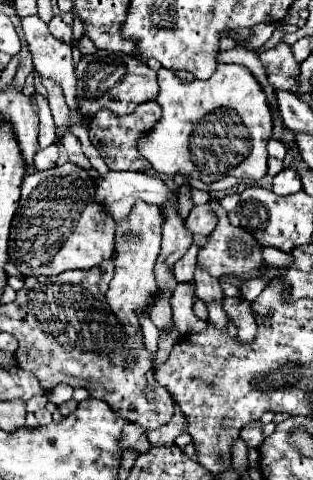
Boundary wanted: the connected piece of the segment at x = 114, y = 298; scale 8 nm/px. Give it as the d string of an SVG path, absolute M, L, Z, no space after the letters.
M135 203L131 209L131 215L127 221L119 223L115 229L117 243L115 243L115 277L111 279L109 291L107 291L107 303L111 305L113 313L129 331L139 329L139 321L135 311L139 307L149 309L149 299L153 299L153 291L157 291L155 279L153 279L153 267L155 259L159 255L161 245L161 227L163 227L165 215L159 207L153 207L149 203Z

